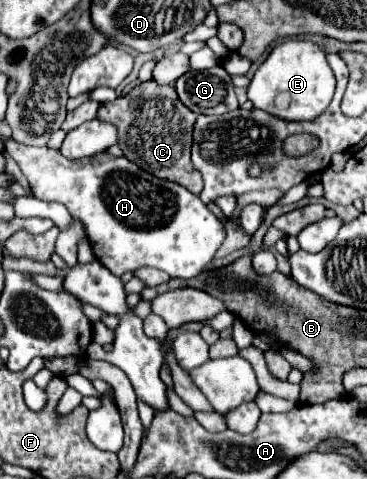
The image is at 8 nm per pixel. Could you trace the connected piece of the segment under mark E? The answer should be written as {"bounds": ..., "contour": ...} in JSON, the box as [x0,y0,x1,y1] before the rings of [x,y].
{"bounds":[247,40,335,122],"contour":[[[287,40],[277,44],[267,60],[255,70],[247,88],[247,96],[255,108],[289,122],[315,120],[331,104],[335,92],[335,76],[325,60],[325,52],[305,40]]]}

